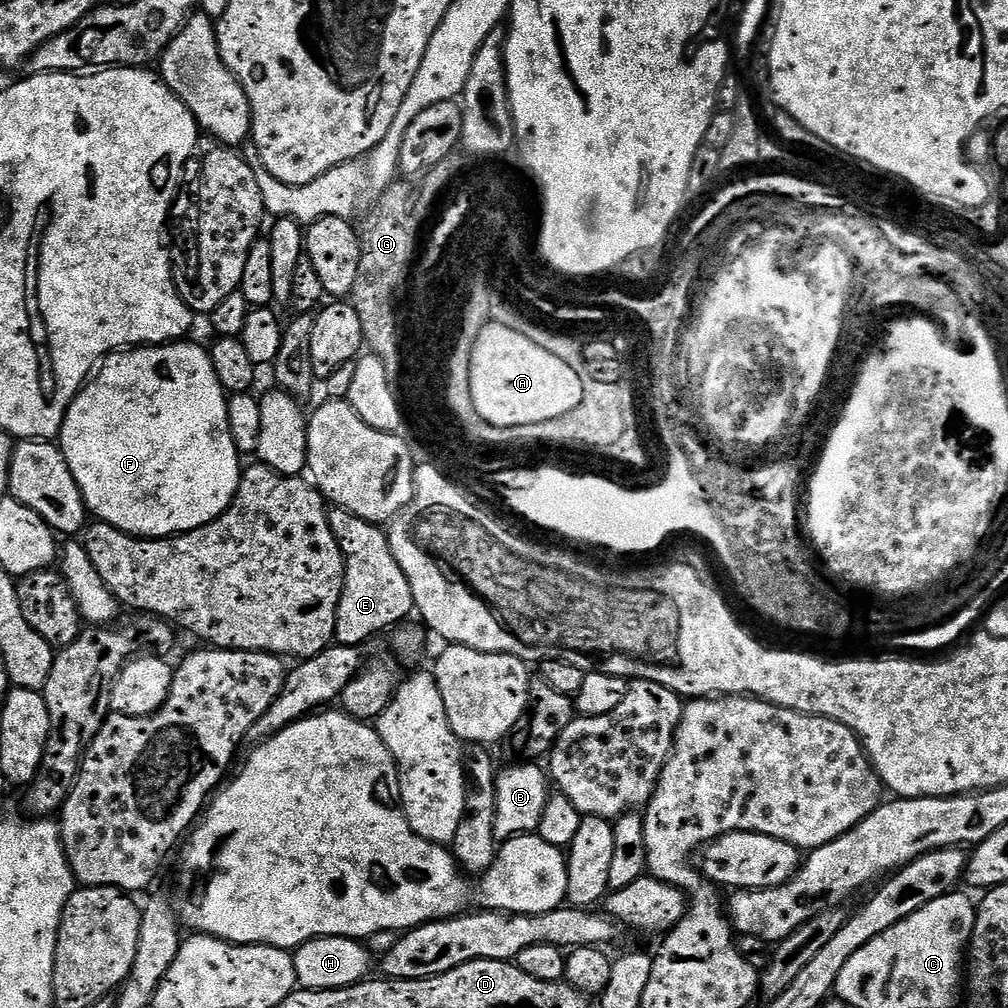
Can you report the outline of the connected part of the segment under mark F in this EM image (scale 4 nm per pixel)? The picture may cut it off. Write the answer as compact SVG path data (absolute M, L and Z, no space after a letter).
M173 342L155 346L137 346L104 357L98 371L80 389L74 402L66 410L66 418L60 427L58 447L70 466L70 474L74 474L74 482L78 482L80 493L89 513L97 521L114 526L119 532L125 532L145 540L166 540L170 536L180 536L184 532L198 530L202 526L214 522L230 507L240 485L242 456L237 452L234 438L230 434L228 396L218 382L218 374L214 374L209 349L207 347L199 348L196 344L188 343Z

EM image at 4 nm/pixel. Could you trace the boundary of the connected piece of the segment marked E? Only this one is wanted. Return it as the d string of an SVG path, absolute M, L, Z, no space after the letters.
M335 506L328 508L328 521L330 530L344 555L344 589L336 611L334 640L337 645L345 648L364 646L371 636L376 636L379 632L384 631L387 633L389 630L403 625L411 617L408 615L413 615L414 605L410 582L406 582L406 574L402 574L402 566L398 566L398 562L390 550L387 531L381 525L366 522L366 518L358 518L358 514L350 514L350 510L342 510Z

